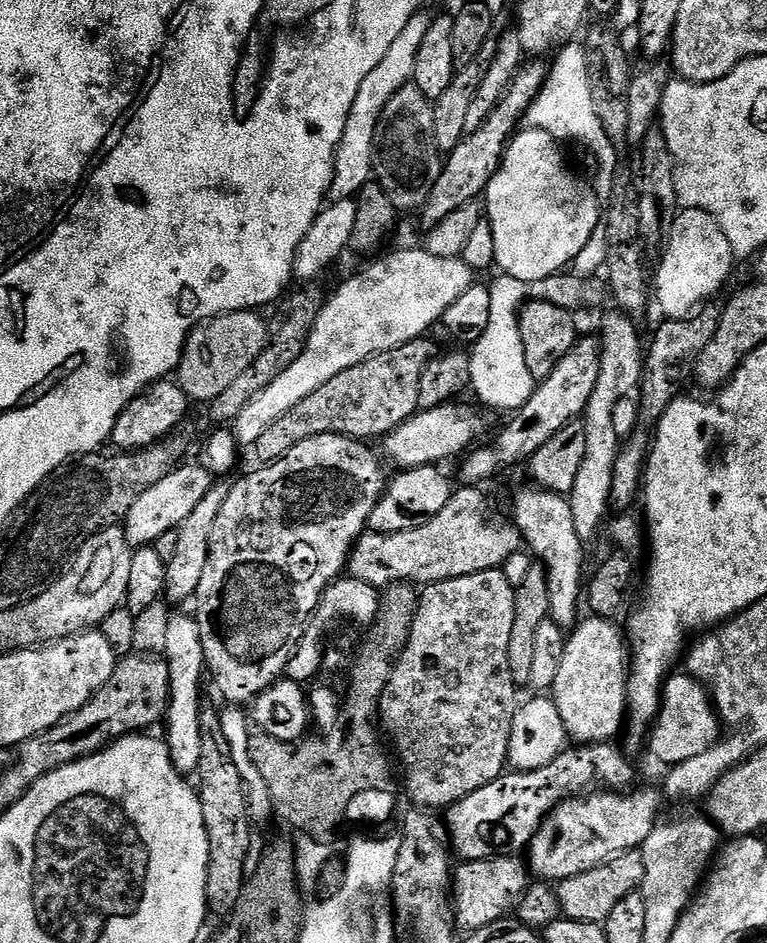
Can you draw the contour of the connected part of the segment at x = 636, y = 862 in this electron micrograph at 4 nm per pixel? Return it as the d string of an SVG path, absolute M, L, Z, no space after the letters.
M639 850L613 856L605 864L586 870L582 874L574 874L574 878L566 878L555 885L560 915L563 919L574 922L603 925L604 920L610 918L610 910L614 910L614 906L618 906L618 902L622 902L626 894L634 894L643 889L645 878L646 862L642 862Z

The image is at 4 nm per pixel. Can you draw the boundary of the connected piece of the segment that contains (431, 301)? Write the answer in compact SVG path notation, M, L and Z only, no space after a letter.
M427 250L396 252L352 276L336 296L329 295L312 327L304 352L266 390L255 395L234 421L236 440L241 446L255 446L258 438L282 414L294 410L306 394L326 386L330 378L358 366L370 357L421 339L431 324L439 325L446 310L474 283L474 273L462 258L434 258Z

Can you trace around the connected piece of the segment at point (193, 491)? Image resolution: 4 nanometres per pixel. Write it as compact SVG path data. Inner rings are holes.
M188 462L175 468L169 476L162 478L162 482L158 482L158 486L150 486L150 490L146 490L146 494L142 494L142 498L130 506L130 514L122 521L129 545L155 545L162 534L179 528L183 520L194 511L194 506L202 502L204 495L212 488L214 477L205 468L192 464Z

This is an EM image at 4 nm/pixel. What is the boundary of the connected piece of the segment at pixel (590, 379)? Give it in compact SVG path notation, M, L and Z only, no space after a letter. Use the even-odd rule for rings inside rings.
M577 339L576 345L570 350L570 354L566 354L566 358L562 358L562 362L558 362L554 366L550 378L539 381L533 387L532 397L509 419L513 420L501 430L500 437L493 444L486 445L485 448L476 446L467 453L466 459L463 461L463 463L465 462L464 469L460 472L461 478L464 479L461 481L468 486L484 486L487 485L487 480L494 479L503 468L512 468L515 464L522 463L523 460L524 463L531 461L532 456L538 454L538 450L542 450L542 446L546 446L546 442L550 442L550 438L554 438L554 434L558 434L558 430L562 430L562 426L566 426L571 420L579 420L583 417L586 406L590 402L590 394L594 394L594 386L598 383L599 369L599 339Z

